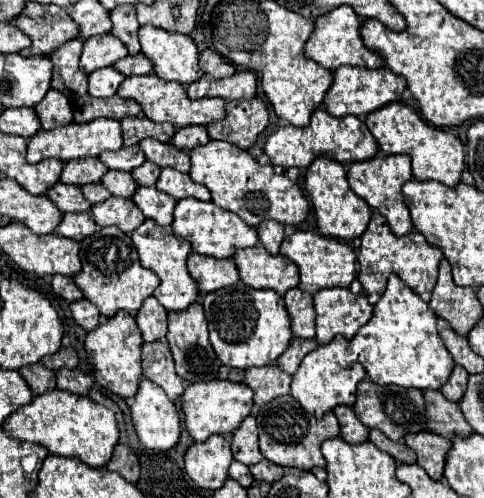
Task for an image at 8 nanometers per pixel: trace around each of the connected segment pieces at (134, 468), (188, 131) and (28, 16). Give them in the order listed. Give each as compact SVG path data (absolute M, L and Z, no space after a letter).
M118 444L114 448L114 454L112 454L110 462L106 464L106 468L110 472L118 472L128 482L136 482L138 476L140 476L138 458L136 458L136 454L126 444Z
M184 126L184 128L178 128L176 134L172 136L170 144L180 148L180 150L192 150L194 146L198 144L208 144L210 138L206 134L206 128L204 126Z
M28 2L24 12L14 18L14 24L32 40L32 46L24 48L20 56L50 54L54 48L78 36L78 26L70 18L68 10L60 6Z

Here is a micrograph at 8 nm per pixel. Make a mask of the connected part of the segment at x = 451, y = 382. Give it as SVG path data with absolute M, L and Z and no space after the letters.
M454 366L452 376L448 378L448 382L440 388L440 392L452 400L452 402L460 402L464 390L466 390L466 382L468 382L468 372L462 366Z

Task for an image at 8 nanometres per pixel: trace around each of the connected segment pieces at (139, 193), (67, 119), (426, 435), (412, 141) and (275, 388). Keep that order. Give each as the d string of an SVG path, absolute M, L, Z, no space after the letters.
M154 186L152 188L138 188L134 192L132 200L142 210L142 214L146 218L152 218L152 220L156 220L162 226L170 226L172 224L172 220L174 220L172 212L174 212L176 200L170 194L160 192Z
M52 88L46 92L44 100L34 106L34 110L42 130L52 130L56 126L66 126L72 122L70 100L62 92L54 92Z
M422 430L416 434L404 436L404 444L408 444L416 452L418 466L422 466L430 478L434 478L434 480L442 478L444 456L452 446L448 438L428 432L428 430Z
M400 102L386 104L386 108L380 108L380 112L366 116L366 126L384 154L408 154L412 158L412 174L416 180L438 180L448 186L456 186L460 182L464 168L462 142L450 132L430 126L416 114L414 108Z
M276 364L264 368L248 368L244 382L254 392L254 404L262 406L268 400L290 392L292 376L282 372Z

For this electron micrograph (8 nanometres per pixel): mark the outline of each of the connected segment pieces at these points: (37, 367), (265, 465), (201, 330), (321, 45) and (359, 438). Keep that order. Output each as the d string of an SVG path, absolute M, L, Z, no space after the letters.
M40 362L32 364L32 366L24 366L18 372L28 382L32 394L44 394L44 392L56 388L56 376L54 376L54 372L48 370L48 368L44 368Z
M262 458L258 464L250 466L250 472L252 472L252 476L254 476L256 480L276 482L276 480L278 480L278 476L282 476L282 474L284 474L284 468L282 468L282 466L272 464L272 462L270 462L270 460L266 460L266 458Z
M196 302L196 304L192 304L192 308L188 308L184 312L170 312L168 314L168 334L166 334L166 338L168 338L168 344L170 344L172 358L176 362L176 374L184 382L200 382L200 380L218 378L220 360L214 354L214 348L208 340L208 326L206 326L202 304Z
M338 6L326 12L324 16L316 18L316 28L304 46L304 54L328 70L336 70L344 64L364 68L380 68L384 64L378 54L364 48L364 42L360 38L360 18L354 14L350 6Z
M336 406L334 414L336 414L338 422L340 422L340 436L342 436L342 440L346 440L348 444L360 444L360 442L368 440L370 428L366 428L356 418L356 414L352 412L350 406Z

